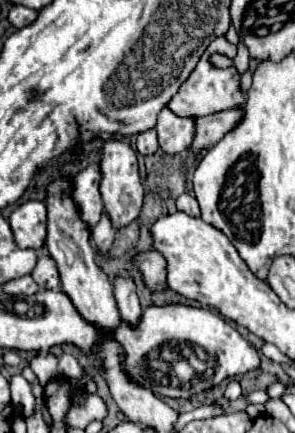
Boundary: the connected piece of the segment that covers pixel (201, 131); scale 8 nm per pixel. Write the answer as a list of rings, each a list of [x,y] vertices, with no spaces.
[[[234,107],[228,111],[198,117],[192,151],[200,153],[202,149],[210,149],[212,145],[216,145],[228,131],[232,131],[242,121],[242,115],[244,115],[242,107]]]

